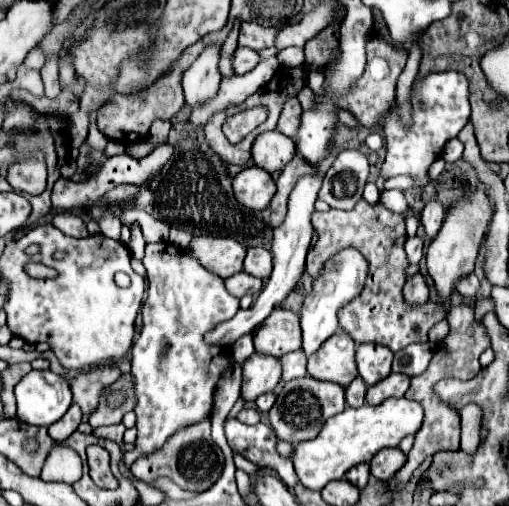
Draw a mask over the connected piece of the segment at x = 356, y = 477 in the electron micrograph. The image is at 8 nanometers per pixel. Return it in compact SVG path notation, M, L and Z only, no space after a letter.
M360 463L360 465L352 467L352 469L346 473L346 479L352 481L358 489L364 489L364 487L366 487L368 477L370 477L370 467L368 467L368 463Z

